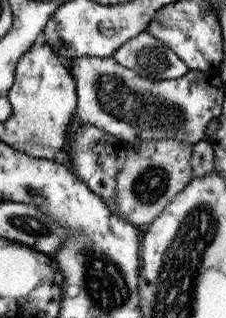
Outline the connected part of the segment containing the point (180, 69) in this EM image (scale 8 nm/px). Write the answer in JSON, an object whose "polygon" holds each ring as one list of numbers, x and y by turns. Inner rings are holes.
{"polygon":[[143,30,118,46,112,57,138,75,158,81,179,78,188,69,172,50]]}

